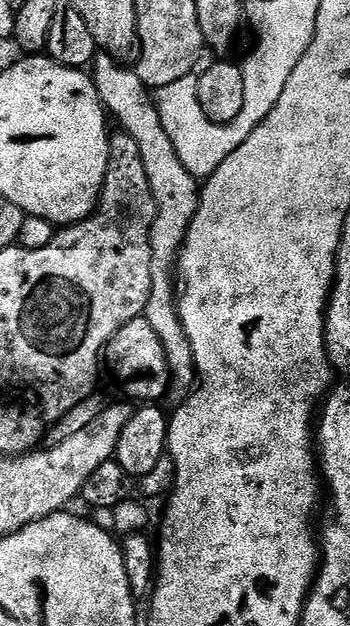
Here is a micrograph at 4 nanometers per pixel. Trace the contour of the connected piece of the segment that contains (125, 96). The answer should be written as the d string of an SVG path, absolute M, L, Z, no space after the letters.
M107 53L97 54L94 60L94 78L105 112L115 122L117 119L119 126L130 137L134 137L134 141L138 141L140 156L146 165L146 175L156 202L156 220L152 230L152 292L146 317L150 325L154 325L154 333L158 333L158 341L162 341L166 349L171 382L175 386L177 383L180 387L191 388L197 382L196 366L190 341L182 329L180 312L176 310L174 268L200 204L201 188L198 180L186 169L186 165L182 165L172 144L172 137L160 120L160 107L152 100L153 92L141 81L135 69L131 66L123 67L120 63L123 62L119 58Z

